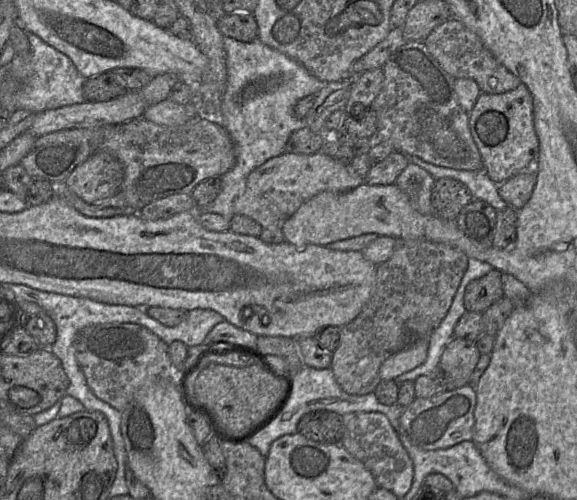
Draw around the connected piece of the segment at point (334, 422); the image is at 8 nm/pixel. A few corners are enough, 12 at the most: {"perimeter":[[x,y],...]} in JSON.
{"perimeter":[[309,412],[297,433],[321,444],[340,444],[342,416]]}

